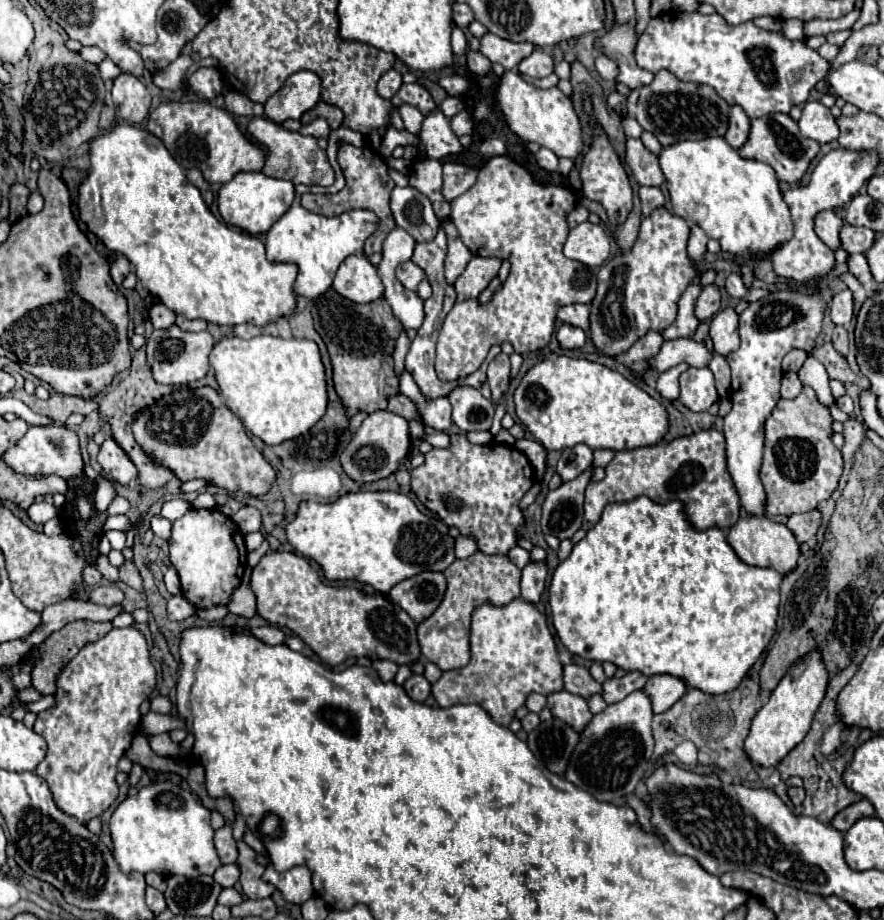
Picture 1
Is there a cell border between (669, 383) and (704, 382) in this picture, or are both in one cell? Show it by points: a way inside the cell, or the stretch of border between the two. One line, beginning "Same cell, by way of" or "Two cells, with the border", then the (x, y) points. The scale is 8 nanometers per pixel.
Two cells, with the border (679, 399), (680, 375), (684, 371), (687, 371), (691, 366)

